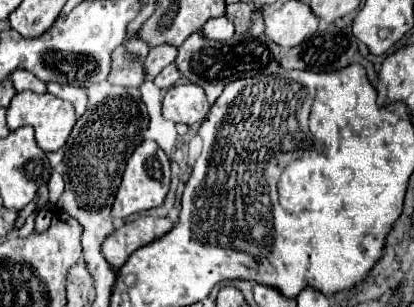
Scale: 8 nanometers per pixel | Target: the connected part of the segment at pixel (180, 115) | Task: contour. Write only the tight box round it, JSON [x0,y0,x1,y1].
[161,85,209,125]

